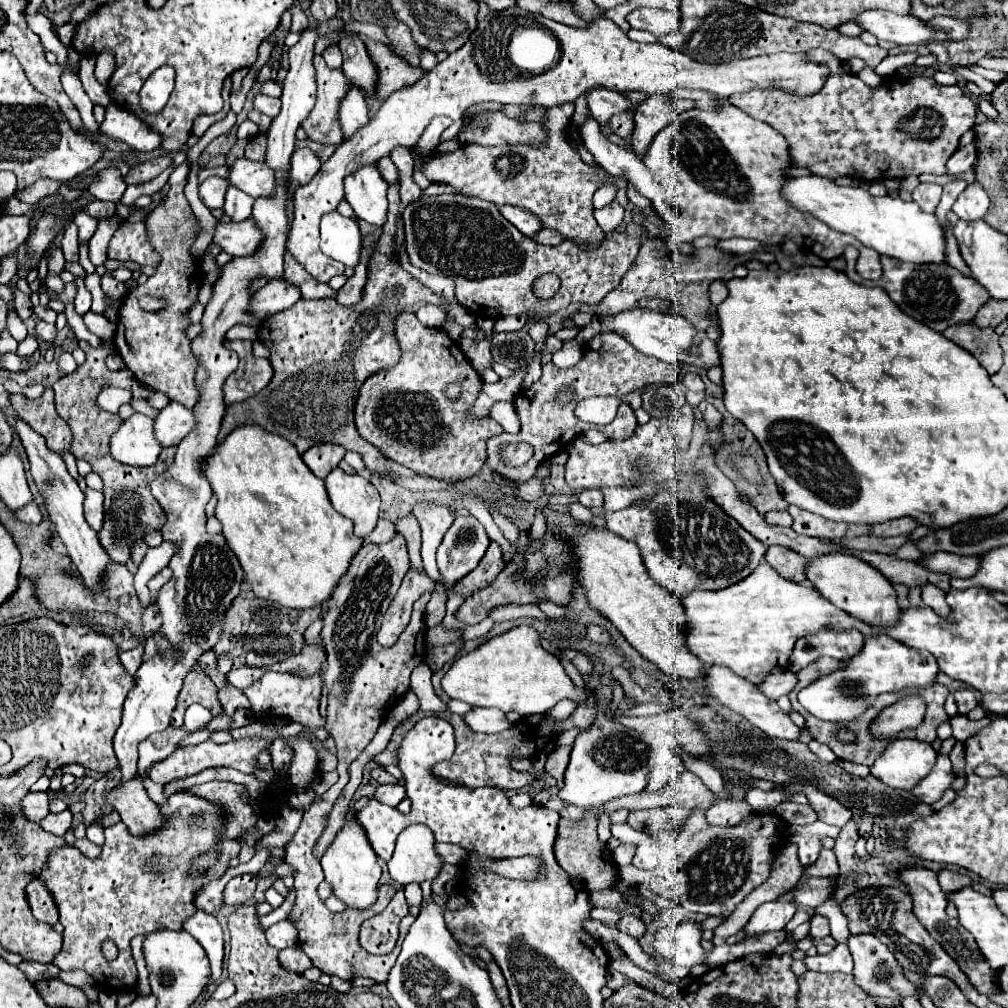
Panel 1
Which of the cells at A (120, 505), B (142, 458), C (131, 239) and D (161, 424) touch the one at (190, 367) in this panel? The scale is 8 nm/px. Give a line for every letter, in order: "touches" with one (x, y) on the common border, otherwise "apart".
A: touches (132, 372)
B: apart
C: touches (152, 245)
D: touches (182, 404)

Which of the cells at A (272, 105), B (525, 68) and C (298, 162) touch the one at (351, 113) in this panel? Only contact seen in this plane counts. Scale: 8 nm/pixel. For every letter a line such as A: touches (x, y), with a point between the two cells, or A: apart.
A: apart
B: touches (359, 128)
C: apart

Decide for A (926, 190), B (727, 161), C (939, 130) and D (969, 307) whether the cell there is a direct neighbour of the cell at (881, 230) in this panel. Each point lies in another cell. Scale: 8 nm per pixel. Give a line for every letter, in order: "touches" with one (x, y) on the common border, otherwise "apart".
A: touches (921, 208)
B: touches (825, 222)
C: touches (823, 176)
D: touches (911, 262)

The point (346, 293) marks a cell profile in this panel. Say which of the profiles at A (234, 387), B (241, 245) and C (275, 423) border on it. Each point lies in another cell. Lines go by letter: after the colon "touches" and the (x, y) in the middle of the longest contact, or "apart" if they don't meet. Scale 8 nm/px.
A: apart
B: apart
C: touches (362, 293)

